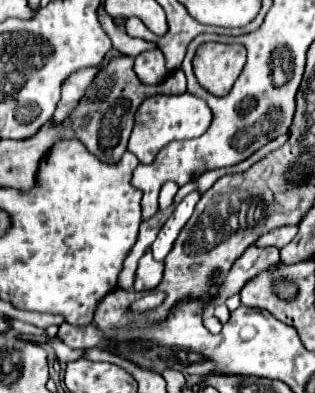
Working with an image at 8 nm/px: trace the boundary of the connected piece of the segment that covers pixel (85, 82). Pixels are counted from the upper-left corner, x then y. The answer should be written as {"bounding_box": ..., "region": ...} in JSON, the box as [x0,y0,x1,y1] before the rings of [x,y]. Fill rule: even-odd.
{"bounding_box":[50,49,122,125],"region":[[[110,49],[108,55],[100,61],[100,65],[94,65],[94,67],[86,67],[86,69],[78,69],[76,73],[72,73],[72,77],[66,77],[66,81],[62,83],[62,97],[56,105],[56,111],[50,119],[50,123],[54,125],[60,125],[74,109],[76,105],[80,103],[80,99],[84,97],[86,89],[92,85],[92,81],[96,79],[96,75],[114,59],[114,57],[120,57],[122,53],[116,51],[116,49]]]}

